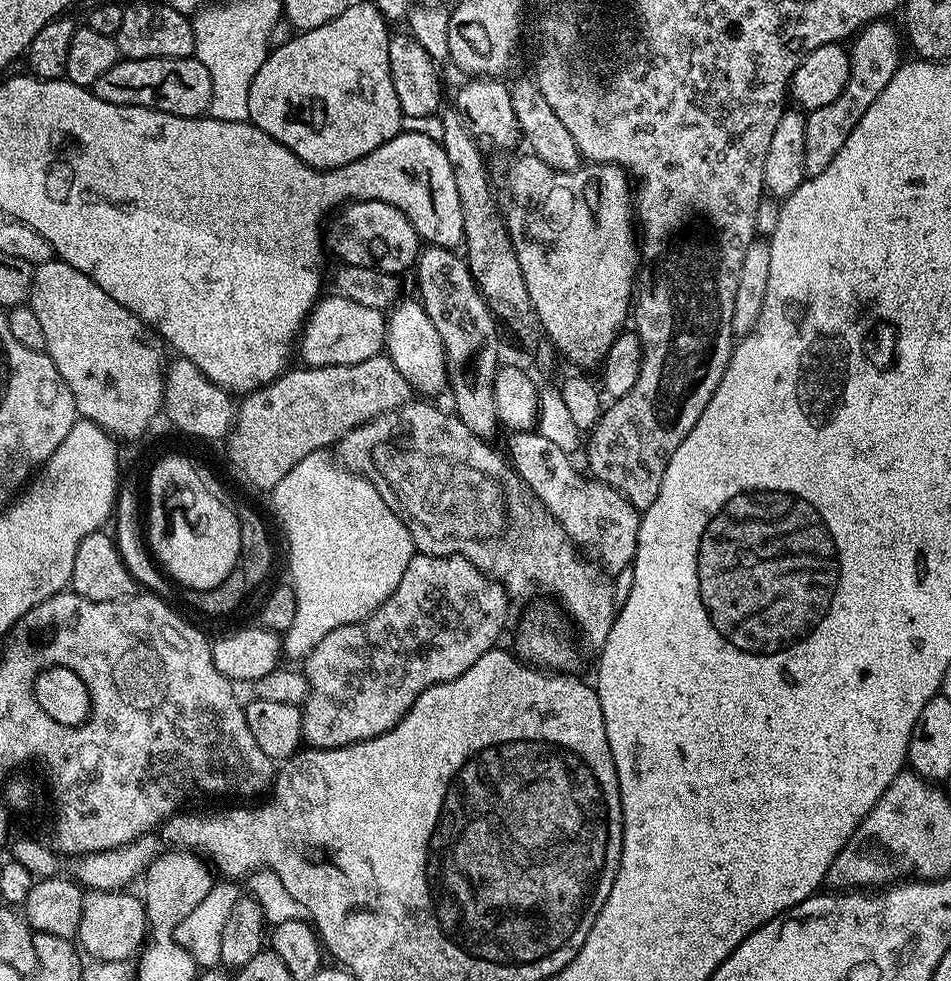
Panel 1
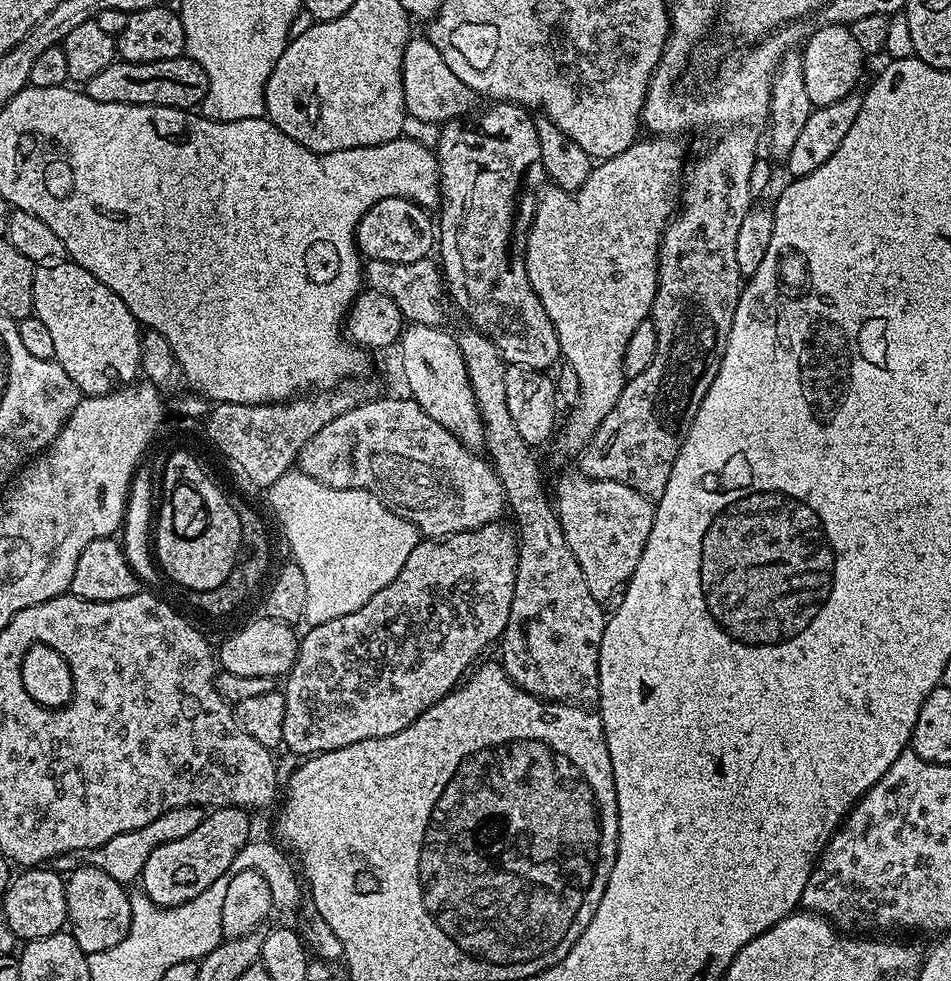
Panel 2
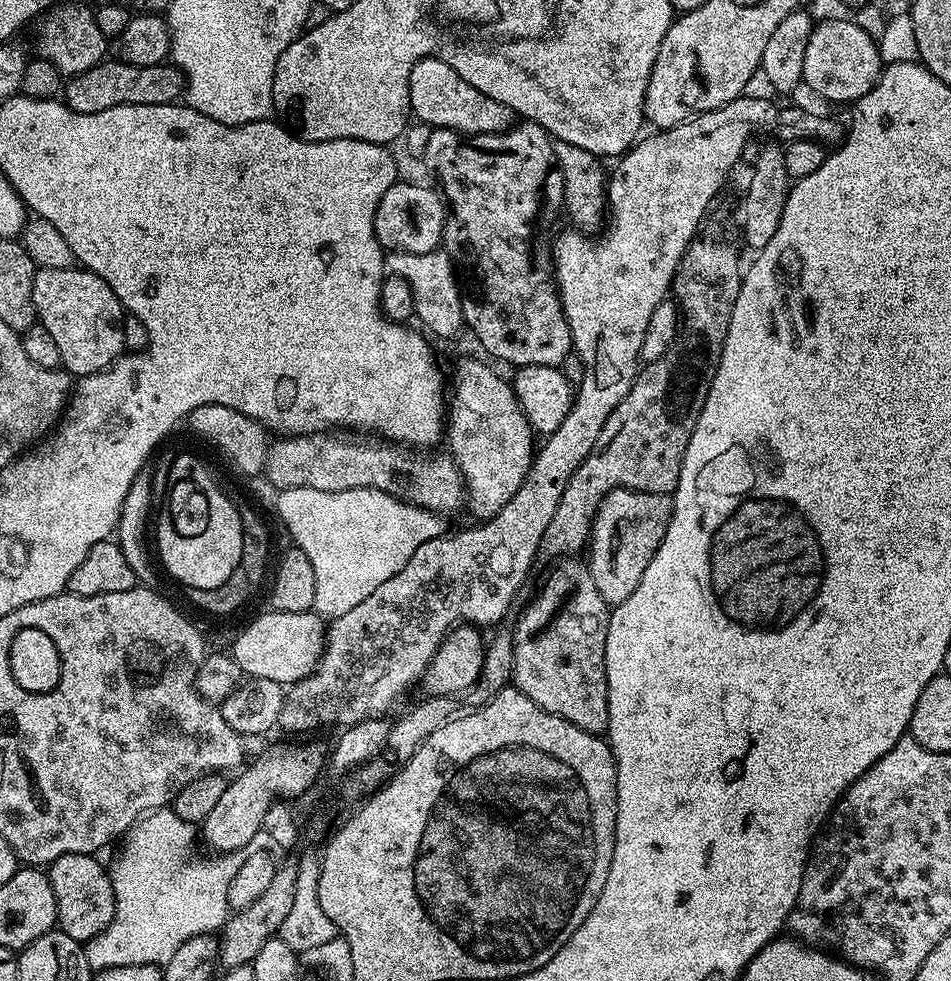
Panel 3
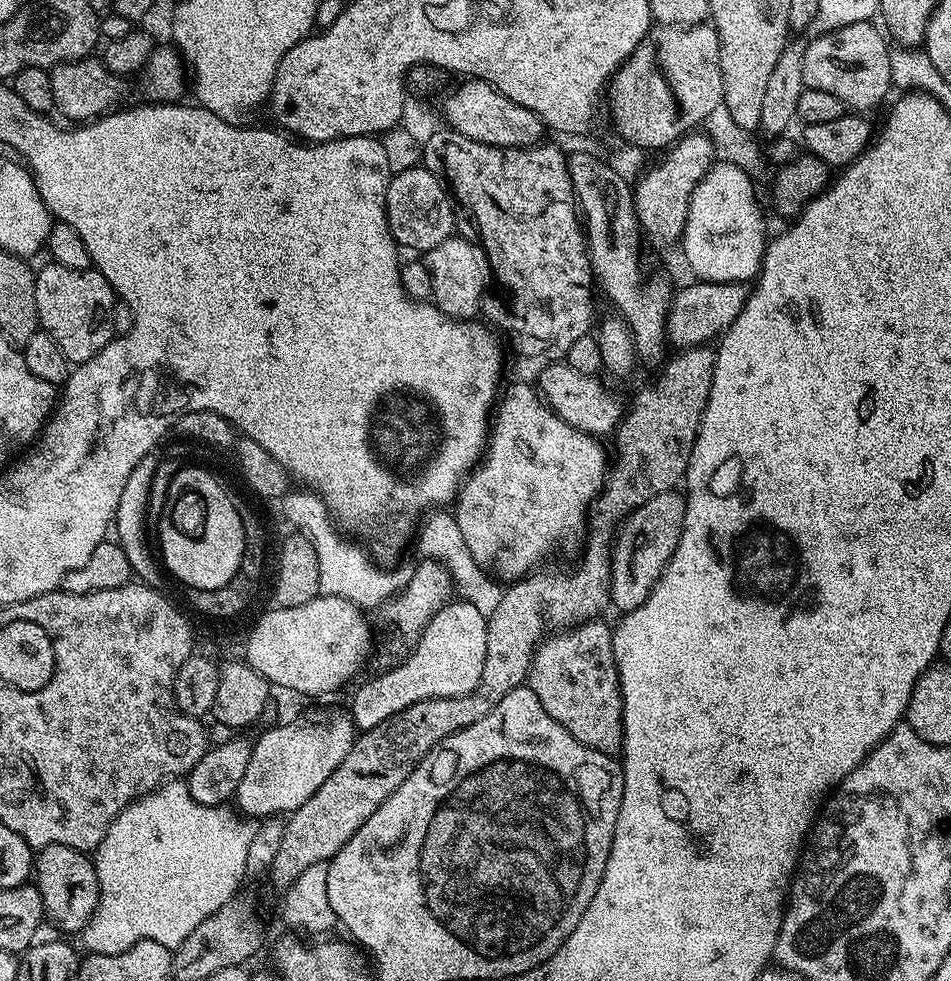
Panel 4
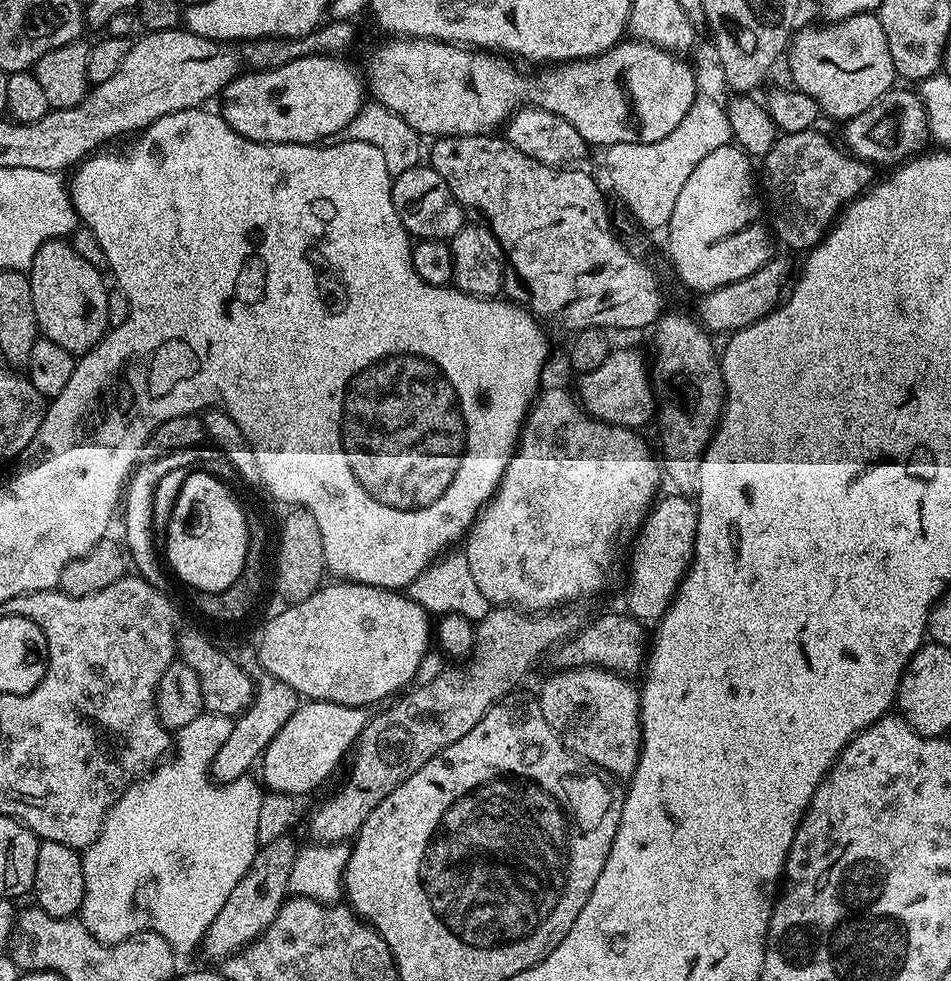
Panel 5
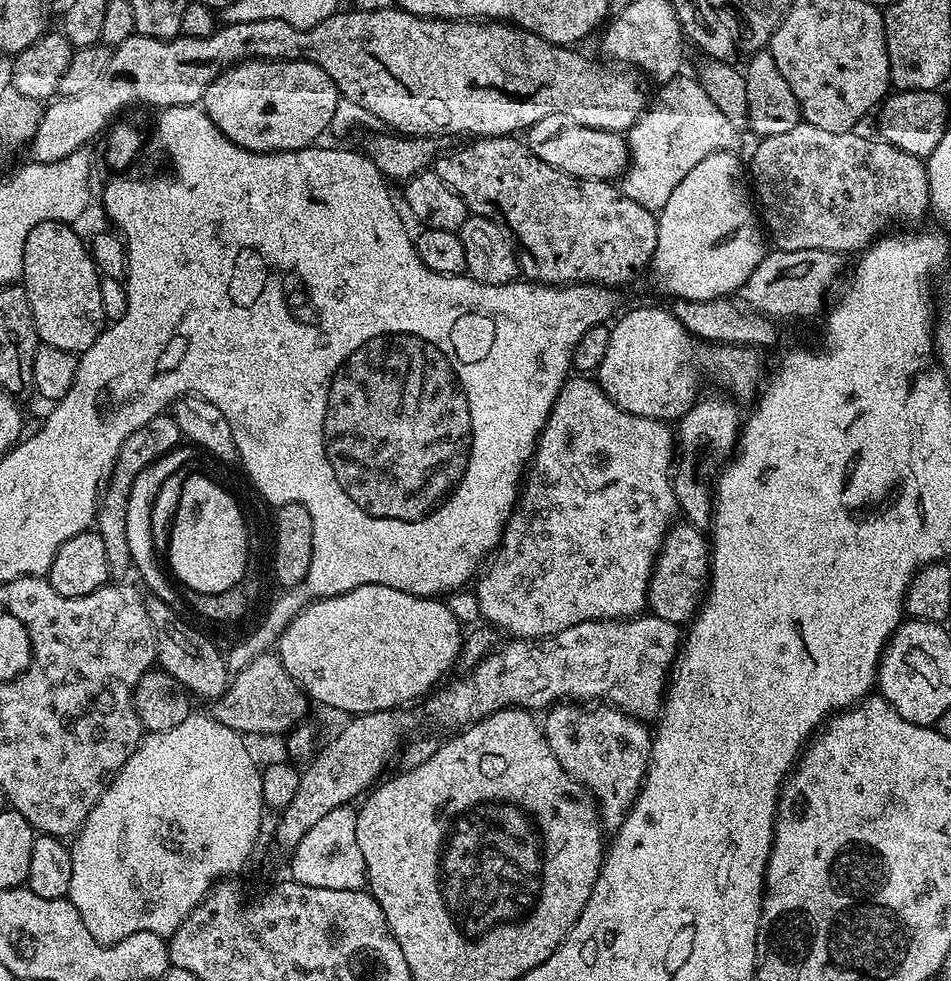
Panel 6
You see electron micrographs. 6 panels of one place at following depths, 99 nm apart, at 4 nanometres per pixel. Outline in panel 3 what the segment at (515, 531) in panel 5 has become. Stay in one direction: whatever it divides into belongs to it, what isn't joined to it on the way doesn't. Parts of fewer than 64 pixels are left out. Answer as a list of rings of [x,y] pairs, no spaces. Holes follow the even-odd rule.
[[[480,360],[457,362],[452,376],[450,372],[450,403],[446,408],[446,444],[452,447],[450,455],[464,479],[467,511],[472,511],[476,515],[475,519],[480,522],[498,514],[498,510],[502,510],[502,506],[506,506],[506,502],[510,502],[510,498],[518,494],[522,482],[528,476],[534,455],[534,433],[511,383],[492,372],[493,365],[488,364],[483,364]]]

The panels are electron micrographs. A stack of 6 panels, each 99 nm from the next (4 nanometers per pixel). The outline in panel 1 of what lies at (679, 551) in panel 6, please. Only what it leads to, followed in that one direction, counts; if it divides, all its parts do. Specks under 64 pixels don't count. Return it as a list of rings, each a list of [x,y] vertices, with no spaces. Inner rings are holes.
[[[536,431],[512,432],[509,435],[506,456],[512,469],[524,481],[529,493],[546,506],[573,540],[589,540],[596,547],[599,563],[609,573],[615,574],[623,568],[625,571],[636,557],[641,513],[610,485],[601,484],[595,478],[583,480],[576,473],[571,458],[550,437]]]

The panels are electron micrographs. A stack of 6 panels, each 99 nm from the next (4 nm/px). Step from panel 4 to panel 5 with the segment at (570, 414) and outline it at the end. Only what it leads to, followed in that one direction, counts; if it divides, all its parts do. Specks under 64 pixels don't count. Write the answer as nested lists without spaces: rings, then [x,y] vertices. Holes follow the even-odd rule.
[[[617,347],[608,355],[606,362],[598,366],[598,370],[583,373],[579,380],[578,400],[583,411],[604,424],[617,424],[623,428],[640,430],[651,416],[653,419],[657,411],[658,400],[652,390],[646,356],[632,348]]]

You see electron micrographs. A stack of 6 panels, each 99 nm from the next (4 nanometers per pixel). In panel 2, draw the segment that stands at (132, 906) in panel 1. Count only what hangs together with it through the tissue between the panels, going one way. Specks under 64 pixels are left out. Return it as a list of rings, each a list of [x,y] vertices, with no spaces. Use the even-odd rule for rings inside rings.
[[[83,867],[69,872],[64,881],[66,890],[67,927],[74,942],[86,954],[110,950],[126,938],[130,930],[130,902],[132,896],[123,883],[110,878],[105,871],[93,867]]]

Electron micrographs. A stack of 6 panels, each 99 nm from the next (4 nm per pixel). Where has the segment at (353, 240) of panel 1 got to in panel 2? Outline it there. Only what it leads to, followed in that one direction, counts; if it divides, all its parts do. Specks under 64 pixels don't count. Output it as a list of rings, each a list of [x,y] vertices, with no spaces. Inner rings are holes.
[[[382,198],[356,227],[356,247],[361,257],[382,262],[418,262],[429,255],[434,248],[434,220],[427,211],[406,198]]]

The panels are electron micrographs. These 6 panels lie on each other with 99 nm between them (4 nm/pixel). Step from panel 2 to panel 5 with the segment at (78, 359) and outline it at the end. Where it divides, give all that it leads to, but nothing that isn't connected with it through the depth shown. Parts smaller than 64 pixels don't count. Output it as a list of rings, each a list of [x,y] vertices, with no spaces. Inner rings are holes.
[[[67,239],[48,240],[34,254],[34,262],[28,272],[30,294],[34,298],[34,314],[36,327],[42,333],[43,339],[58,342],[66,351],[73,354],[83,354],[91,350],[104,337],[108,327],[108,293],[109,285],[104,285],[101,269],[90,266],[78,250],[74,250]]]

